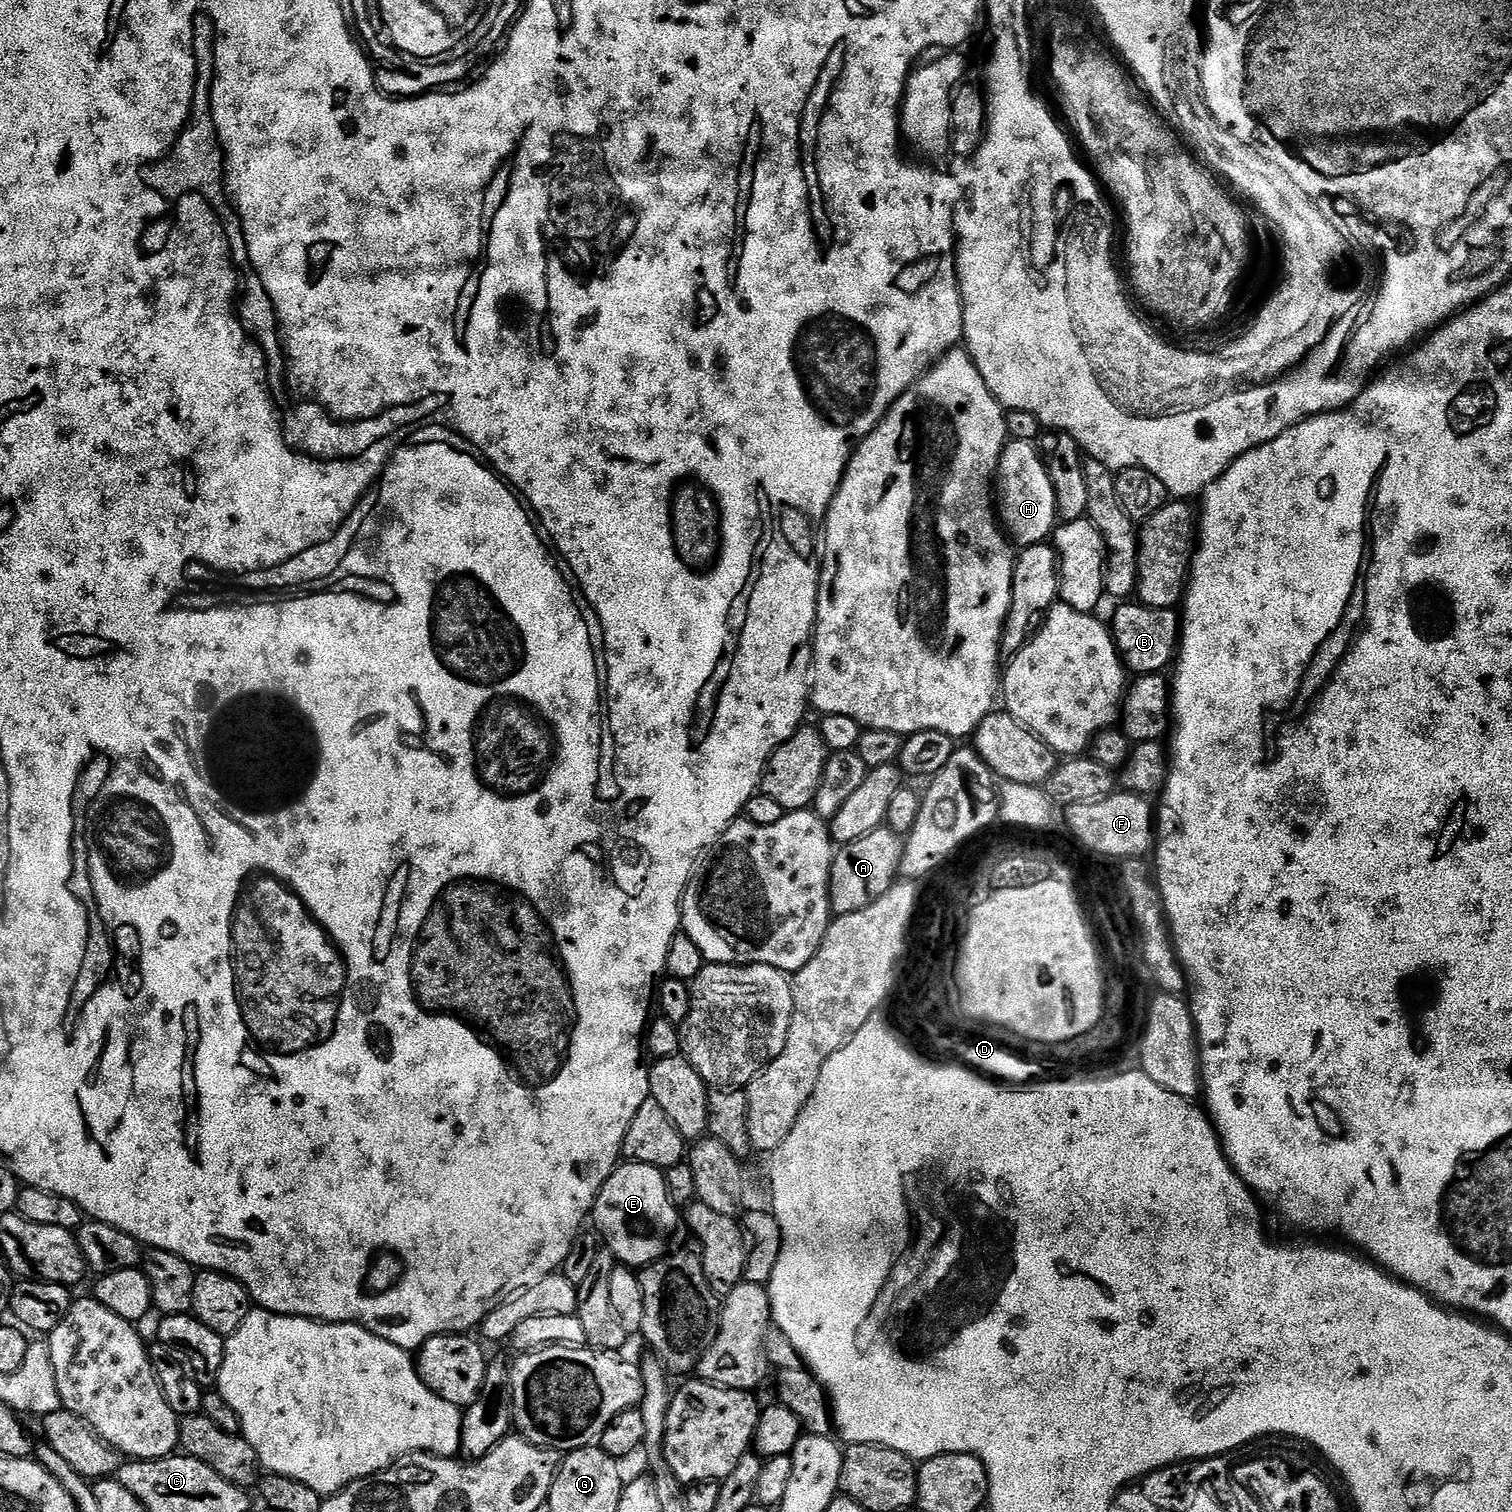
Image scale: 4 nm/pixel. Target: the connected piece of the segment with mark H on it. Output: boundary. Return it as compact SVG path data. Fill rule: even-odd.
M1009 439L996 467L994 488L998 493L999 519L1017 545L1042 544L1053 535L1058 524L1056 495L1040 449L1033 441Z

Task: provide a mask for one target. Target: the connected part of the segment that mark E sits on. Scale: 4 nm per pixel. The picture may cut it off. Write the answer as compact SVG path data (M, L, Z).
M631 1162L621 1163L612 1171L596 1195L596 1207L590 1216L593 1221L596 1219L595 1231L607 1251L621 1265L633 1270L643 1270L668 1255L676 1231L682 1228L682 1212L670 1198L664 1172L654 1166Z

